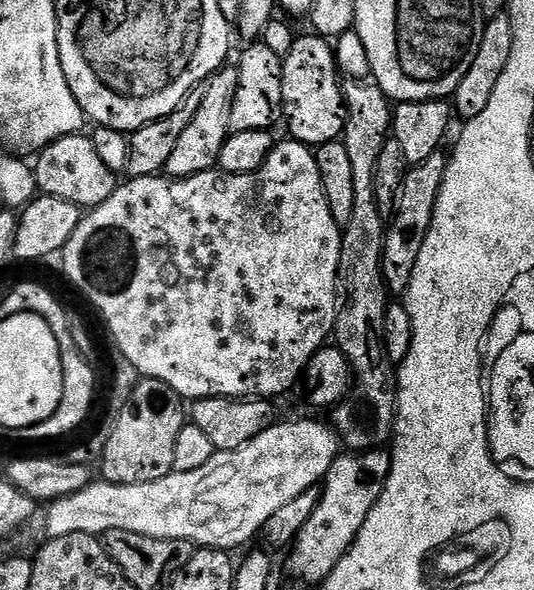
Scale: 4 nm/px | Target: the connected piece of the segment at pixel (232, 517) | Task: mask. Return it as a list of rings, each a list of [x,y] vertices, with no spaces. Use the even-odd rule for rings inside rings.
[[[286,420],[283,424],[275,422],[270,425],[268,430],[264,430],[264,434],[256,434],[256,438],[252,438],[252,442],[244,442],[244,446],[240,446],[236,450],[228,450],[227,452],[215,451],[214,456],[208,458],[208,462],[204,462],[204,466],[200,466],[200,470],[188,470],[187,472],[173,471],[169,472],[164,478],[156,478],[156,482],[140,482],[136,486],[91,482],[88,487],[76,494],[65,496],[59,500],[51,500],[45,505],[46,513],[42,516],[42,528],[46,531],[45,535],[49,538],[60,538],[64,534],[76,534],[77,532],[101,537],[108,530],[132,530],[132,534],[144,534],[148,538],[187,540],[196,546],[204,548],[235,550],[234,548],[240,547],[241,544],[248,543],[257,532],[259,535],[265,529],[268,518],[272,518],[272,514],[276,514],[276,510],[280,510],[280,506],[285,506],[287,502],[292,502],[292,498],[300,498],[300,494],[304,494],[304,490],[321,485],[332,466],[332,462],[339,454],[340,437],[329,423],[321,424],[318,420]]]

